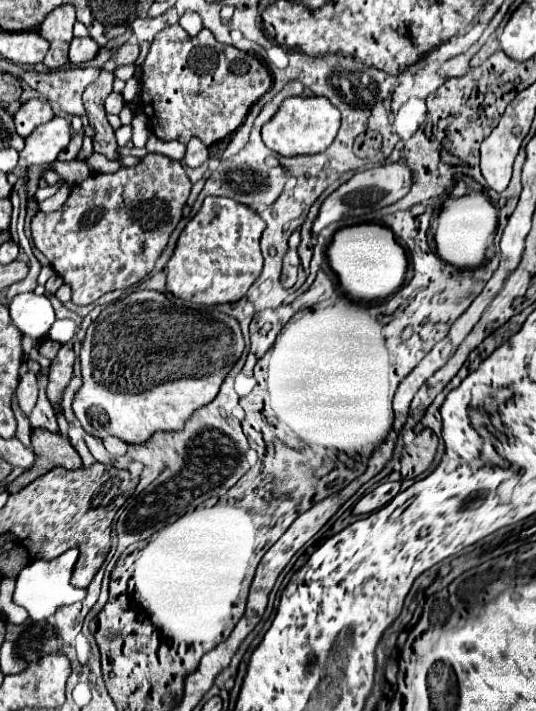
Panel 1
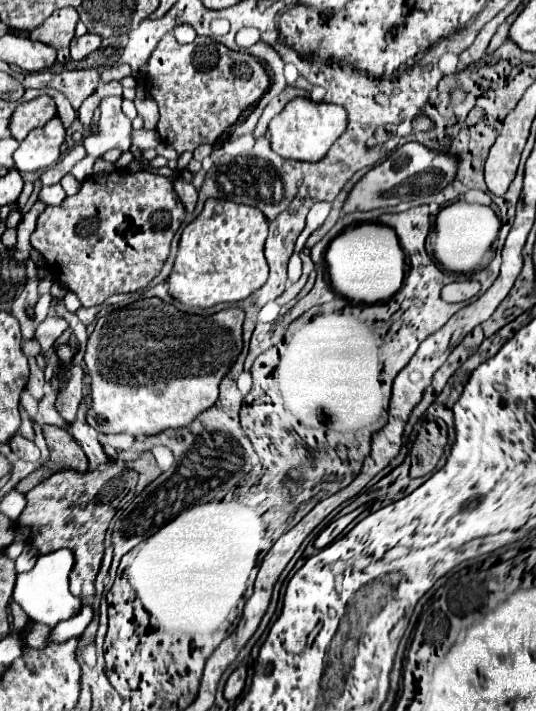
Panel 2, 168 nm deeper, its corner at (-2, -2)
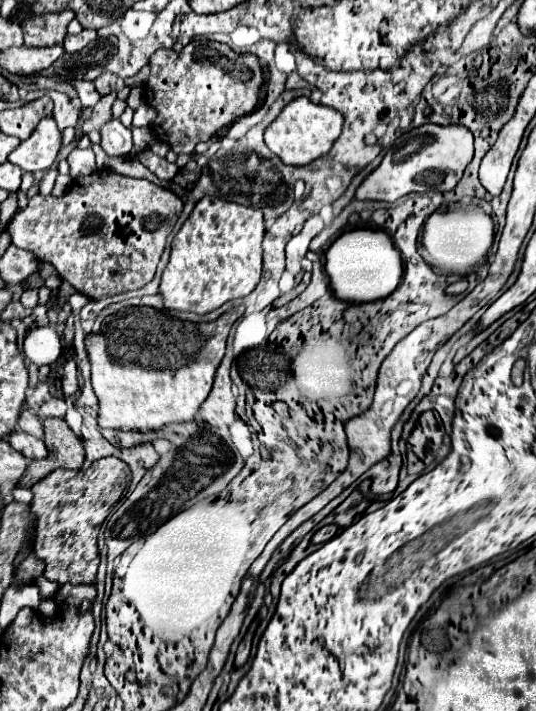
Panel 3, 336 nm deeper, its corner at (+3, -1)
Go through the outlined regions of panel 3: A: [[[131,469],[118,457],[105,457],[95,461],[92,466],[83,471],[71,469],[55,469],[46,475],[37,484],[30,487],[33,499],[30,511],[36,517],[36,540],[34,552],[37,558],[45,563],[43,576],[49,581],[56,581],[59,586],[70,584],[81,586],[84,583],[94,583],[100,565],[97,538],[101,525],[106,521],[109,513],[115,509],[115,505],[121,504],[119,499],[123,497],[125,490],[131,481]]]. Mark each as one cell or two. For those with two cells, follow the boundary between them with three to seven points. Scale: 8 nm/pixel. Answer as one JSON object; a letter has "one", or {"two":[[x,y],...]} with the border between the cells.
{"A":"one"}

